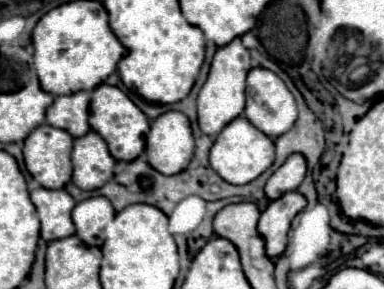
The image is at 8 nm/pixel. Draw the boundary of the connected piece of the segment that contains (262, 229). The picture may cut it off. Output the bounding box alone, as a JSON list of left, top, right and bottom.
[257,191,307,259]

